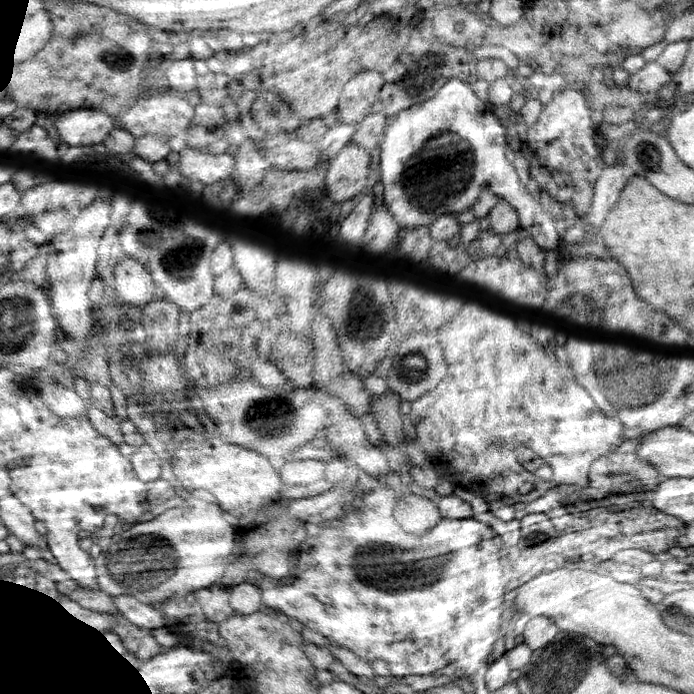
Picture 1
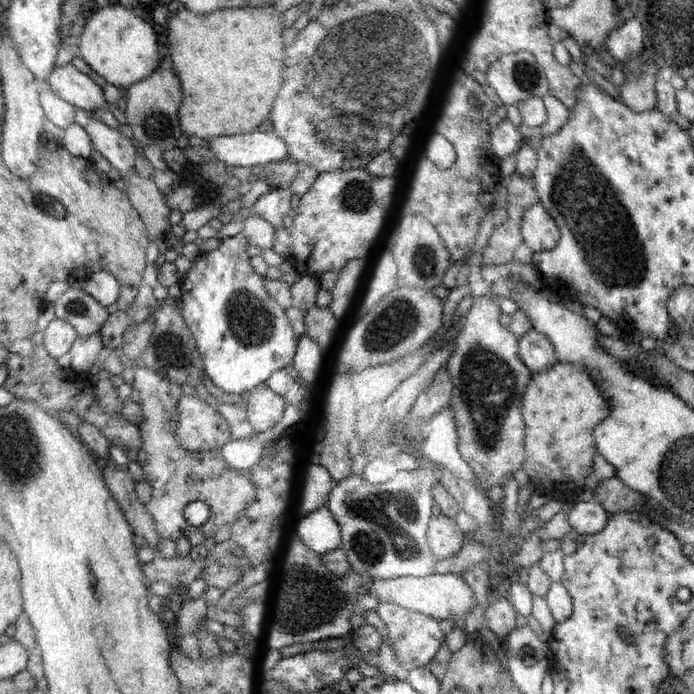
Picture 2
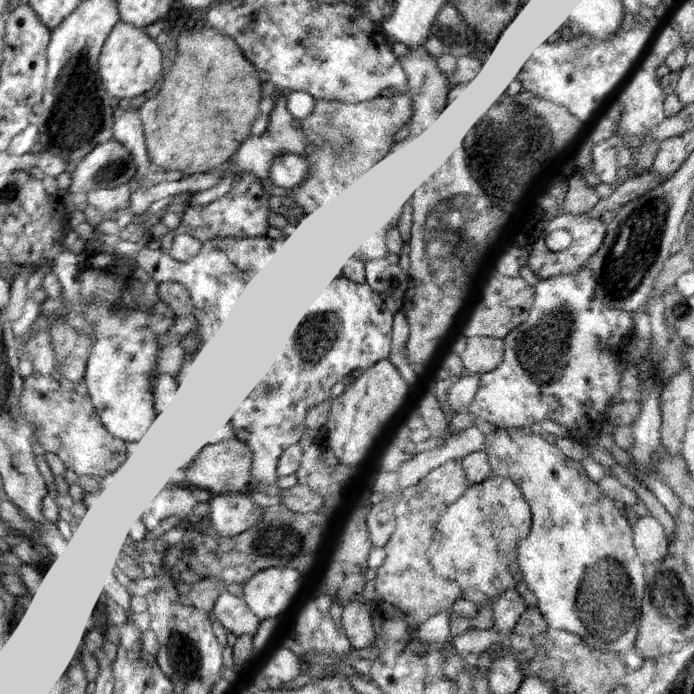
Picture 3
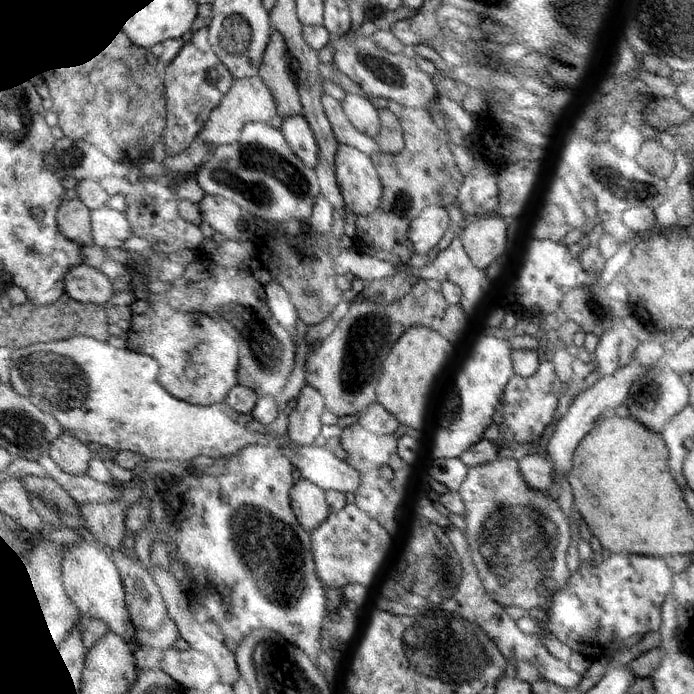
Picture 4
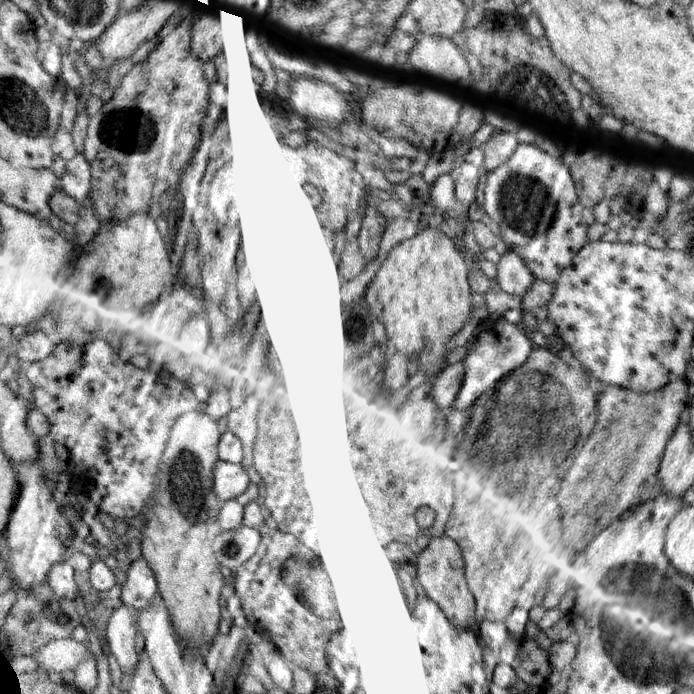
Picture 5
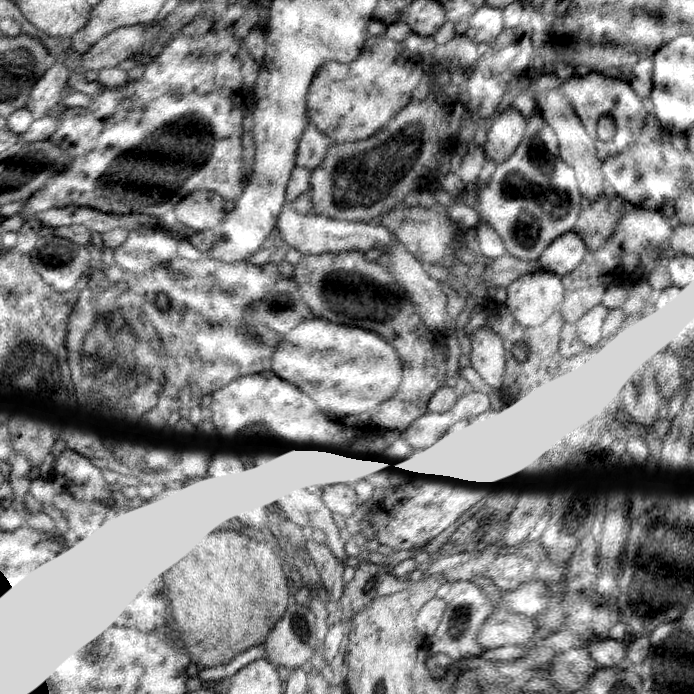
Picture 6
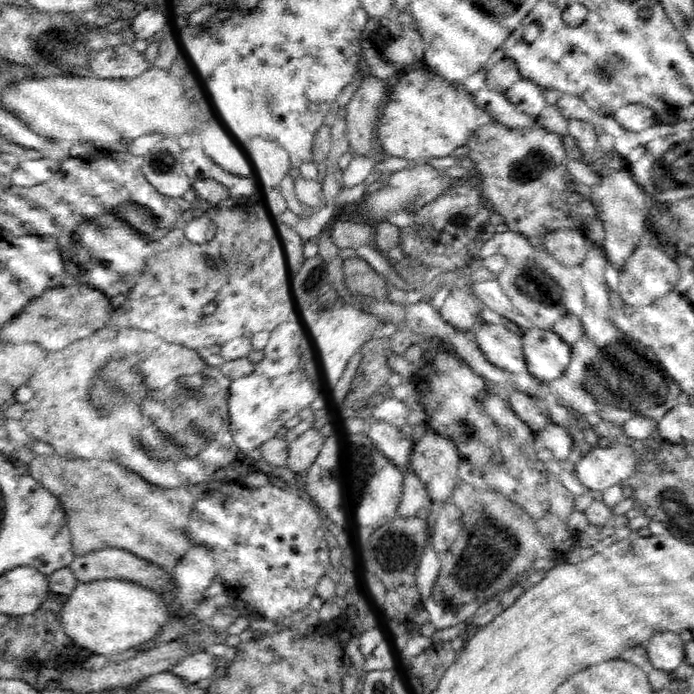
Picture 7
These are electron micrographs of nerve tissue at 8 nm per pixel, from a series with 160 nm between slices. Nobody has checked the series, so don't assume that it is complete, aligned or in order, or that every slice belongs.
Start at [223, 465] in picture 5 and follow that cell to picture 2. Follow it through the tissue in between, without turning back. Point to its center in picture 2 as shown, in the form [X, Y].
[626, 191]

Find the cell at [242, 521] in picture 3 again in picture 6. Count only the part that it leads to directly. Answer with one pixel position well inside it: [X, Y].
[487, 354]

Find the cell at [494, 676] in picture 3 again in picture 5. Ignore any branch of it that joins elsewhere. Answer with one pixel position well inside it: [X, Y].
[74, 182]

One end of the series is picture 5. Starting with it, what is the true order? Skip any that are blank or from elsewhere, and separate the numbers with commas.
5, 7, 1, 2, 6, 4, 3

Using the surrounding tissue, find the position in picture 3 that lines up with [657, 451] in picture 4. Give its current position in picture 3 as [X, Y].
[161, 115]

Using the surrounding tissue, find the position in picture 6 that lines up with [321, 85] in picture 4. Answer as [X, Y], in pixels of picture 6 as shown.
[615, 276]

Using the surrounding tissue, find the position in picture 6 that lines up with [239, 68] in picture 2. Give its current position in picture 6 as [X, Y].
[214, 580]

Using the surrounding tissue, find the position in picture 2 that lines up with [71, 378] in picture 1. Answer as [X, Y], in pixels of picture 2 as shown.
[534, 595]

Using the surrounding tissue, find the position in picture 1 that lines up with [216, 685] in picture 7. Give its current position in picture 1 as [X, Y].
[653, 48]

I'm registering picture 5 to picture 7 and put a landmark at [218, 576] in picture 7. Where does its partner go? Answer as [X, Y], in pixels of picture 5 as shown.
[677, 346]

